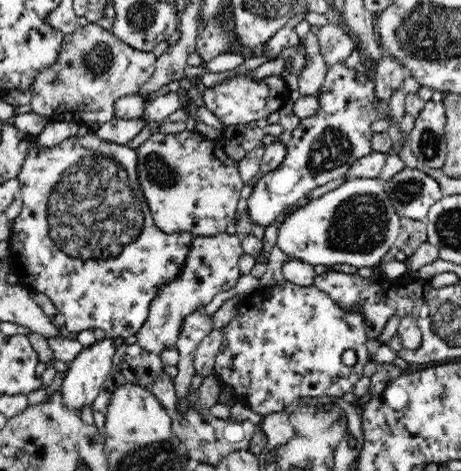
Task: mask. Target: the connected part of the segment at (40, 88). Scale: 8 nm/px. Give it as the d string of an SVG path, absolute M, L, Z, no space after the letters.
M89 22L86 26L79 27L72 35L64 36L58 61L40 71L40 74L36 76L34 84L30 86L31 112L47 119L50 123L102 124L109 122L115 118L113 107L115 100L138 93L142 84L153 75L156 60L154 54L135 50L121 42L112 32L104 30L96 23Z

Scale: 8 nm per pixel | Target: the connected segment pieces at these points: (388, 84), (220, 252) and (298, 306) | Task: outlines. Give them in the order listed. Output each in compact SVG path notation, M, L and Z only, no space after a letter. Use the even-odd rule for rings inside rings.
M385 54L380 64L376 66L376 76L374 76L376 97L389 102L392 93L402 86L402 81L408 74L408 70L398 60Z
M224 232L216 236L194 237L181 273L173 281L162 285L153 303L150 303L148 318L135 334L138 345L159 355L168 348L174 348L186 316L206 306L218 292L236 286L241 277L238 262L244 253L241 239L234 234Z
M282 280L273 287L261 287L250 296L241 298L237 314L222 328L224 340L215 358L214 374L224 388L223 399L228 404L240 402L263 417L284 410L302 396L340 398L352 393L352 387L362 378L366 363L371 359L366 348L369 339L366 327L362 315L346 311L314 285L298 286ZM346 350L354 350L357 354L357 362L351 367L342 361Z

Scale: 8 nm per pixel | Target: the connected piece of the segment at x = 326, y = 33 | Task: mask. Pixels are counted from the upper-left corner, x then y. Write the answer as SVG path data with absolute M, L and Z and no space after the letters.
M329 23L320 27L320 31L317 34L318 41L329 70L330 66L334 66L338 62L344 64L352 51L357 48L354 40L349 35L348 31L340 28L337 23Z

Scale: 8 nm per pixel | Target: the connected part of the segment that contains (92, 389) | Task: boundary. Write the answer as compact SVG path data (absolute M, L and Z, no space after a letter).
M104 337L90 347L84 347L76 358L68 364L63 383L62 397L68 407L81 412L82 407L90 407L98 396L110 370L112 358L119 341L114 337Z

